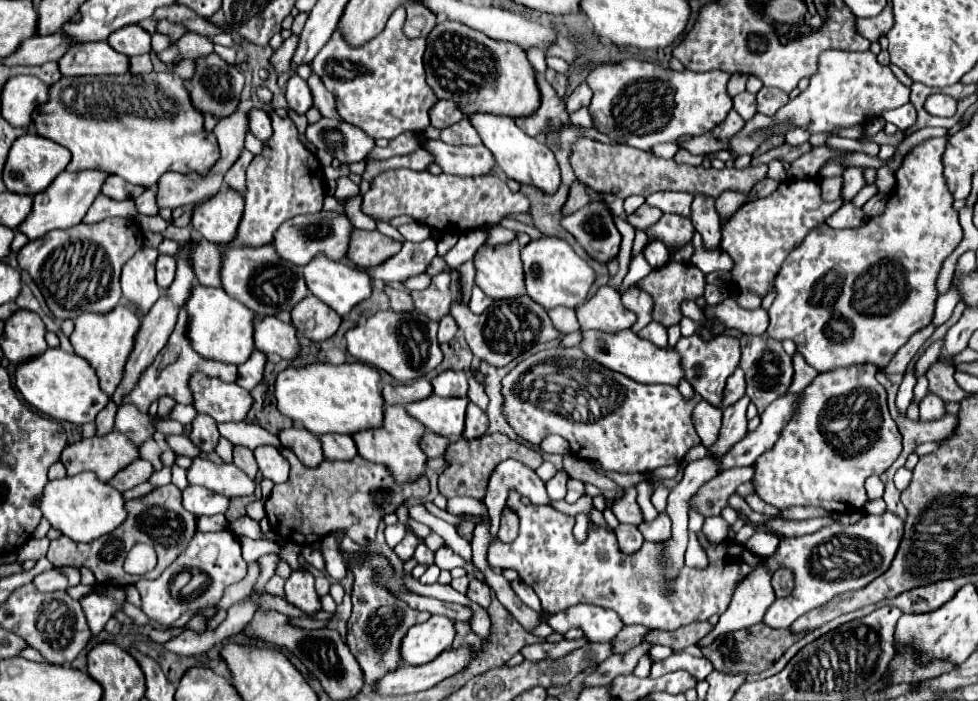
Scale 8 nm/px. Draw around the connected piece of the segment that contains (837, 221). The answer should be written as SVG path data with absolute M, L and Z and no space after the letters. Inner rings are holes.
M844 203L832 217L826 219L826 223L832 229L850 229L850 227L860 227L864 223L866 215L862 213L862 209L854 207L852 203Z

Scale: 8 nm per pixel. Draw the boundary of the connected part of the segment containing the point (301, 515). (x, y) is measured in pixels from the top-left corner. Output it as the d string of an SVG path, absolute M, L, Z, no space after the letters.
M278 447L290 463L290 479L282 485L274 485L272 495L266 501L266 517L270 529L284 541L300 547L322 541L328 533L342 531L360 547L368 547L376 539L376 527L384 515L394 513L406 501L424 499L430 491L426 473L416 483L396 483L388 467L368 463L356 455L350 461L324 459L318 467L304 467L298 457Z

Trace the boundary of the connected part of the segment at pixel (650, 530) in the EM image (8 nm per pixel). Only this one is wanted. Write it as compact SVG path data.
M660 513L654 521L640 523L638 529L646 541L666 541L670 537L670 525L670 517L666 513Z

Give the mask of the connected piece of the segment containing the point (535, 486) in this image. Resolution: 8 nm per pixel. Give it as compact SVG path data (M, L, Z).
M506 459L500 463L488 483L488 493L486 493L486 507L488 515L492 519L492 537L496 535L498 523L500 523L500 511L504 509L510 491L520 491L520 495L528 497L534 505L550 505L550 497L546 493L544 481L526 465L514 459Z

